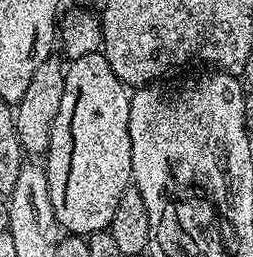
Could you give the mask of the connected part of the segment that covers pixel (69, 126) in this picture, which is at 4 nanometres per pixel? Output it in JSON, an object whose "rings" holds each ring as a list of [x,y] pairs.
{"rings":[[[101,52],[80,56],[73,59],[69,65],[66,70],[66,79],[64,80],[64,97],[60,99],[60,112],[56,112],[56,124],[52,124],[52,140],[50,141],[50,147],[46,149],[44,155],[44,165],[46,167],[46,175],[48,176],[48,192],[52,196],[52,212],[56,212],[56,220],[59,227],[70,236],[89,236],[101,230],[110,229],[112,216],[116,216],[116,204],[120,204],[120,196],[124,196],[124,192],[132,184],[134,177],[132,172],[132,140],[128,132],[130,94],[128,93],[128,87],[118,79],[116,72],[112,72],[108,60]]]}

